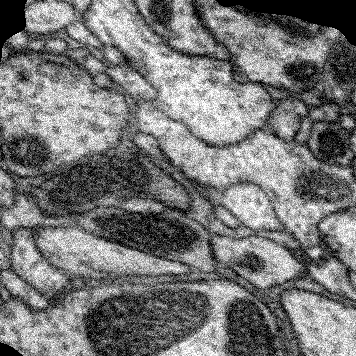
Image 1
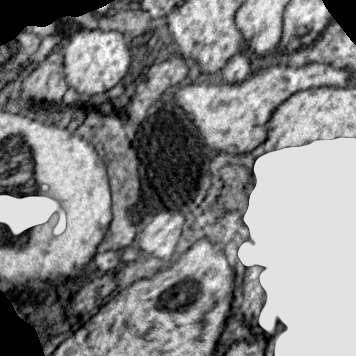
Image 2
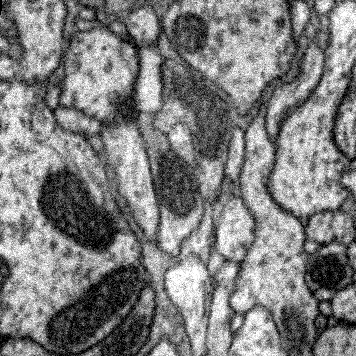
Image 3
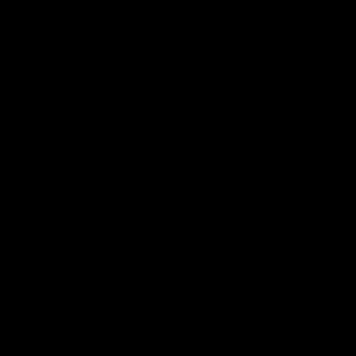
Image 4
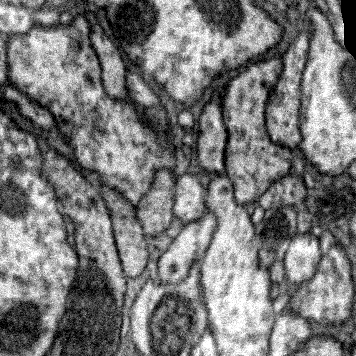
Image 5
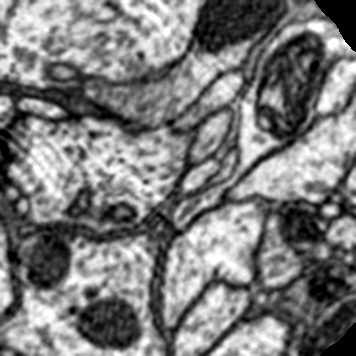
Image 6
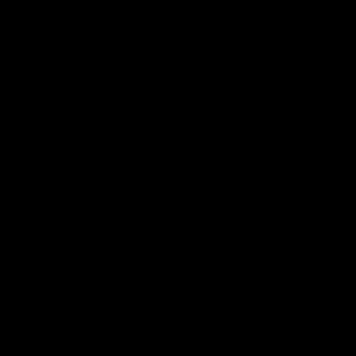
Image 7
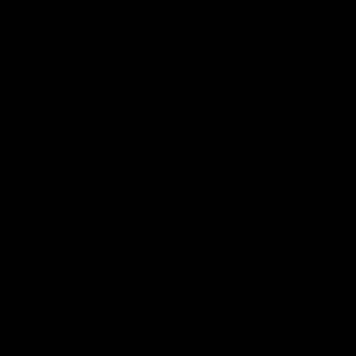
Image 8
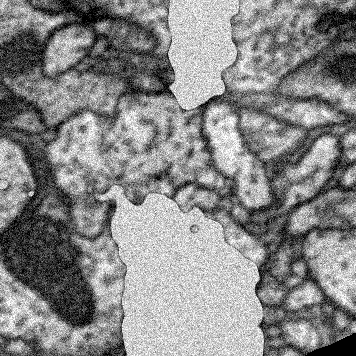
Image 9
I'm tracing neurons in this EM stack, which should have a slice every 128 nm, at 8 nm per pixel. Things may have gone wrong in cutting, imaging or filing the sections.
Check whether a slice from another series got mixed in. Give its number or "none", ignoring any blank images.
2

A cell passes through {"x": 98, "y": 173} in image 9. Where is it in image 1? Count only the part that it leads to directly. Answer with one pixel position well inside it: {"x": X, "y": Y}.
{"x": 27, "y": 264}

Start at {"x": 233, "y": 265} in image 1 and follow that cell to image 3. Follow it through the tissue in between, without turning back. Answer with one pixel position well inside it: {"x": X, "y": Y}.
{"x": 188, "y": 284}

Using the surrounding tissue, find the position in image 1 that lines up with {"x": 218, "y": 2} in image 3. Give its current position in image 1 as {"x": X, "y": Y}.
{"x": 26, "y": 113}

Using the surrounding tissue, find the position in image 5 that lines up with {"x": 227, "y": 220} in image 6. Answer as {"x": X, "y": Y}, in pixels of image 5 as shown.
{"x": 243, "y": 181}

